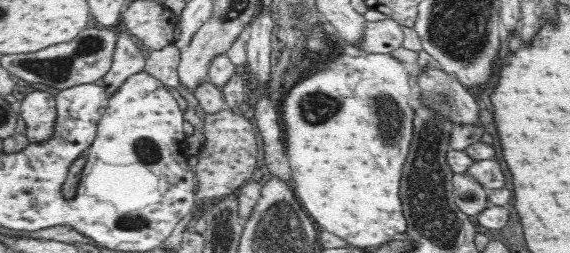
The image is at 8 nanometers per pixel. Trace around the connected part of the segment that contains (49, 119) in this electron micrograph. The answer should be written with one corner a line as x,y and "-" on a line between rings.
47,91
27,93
20,100
19,115
25,121
26,137
39,144
53,134
57,118
56,98

